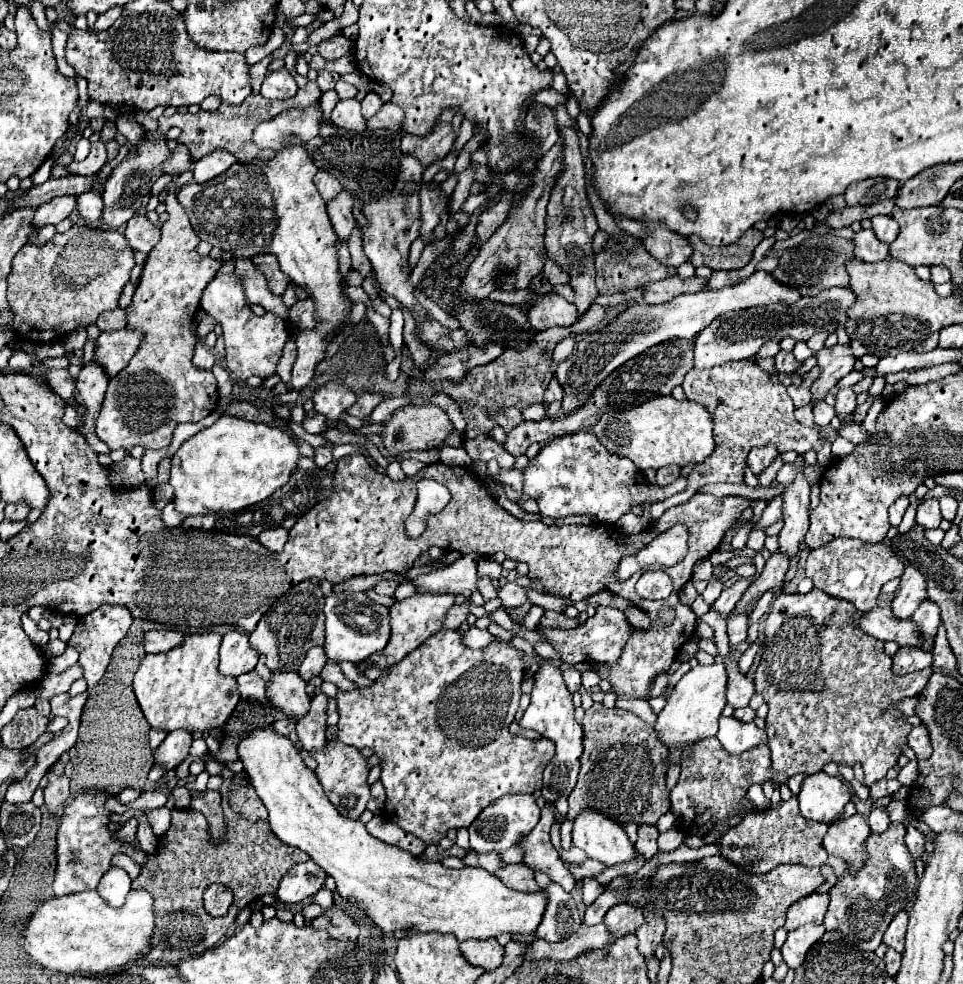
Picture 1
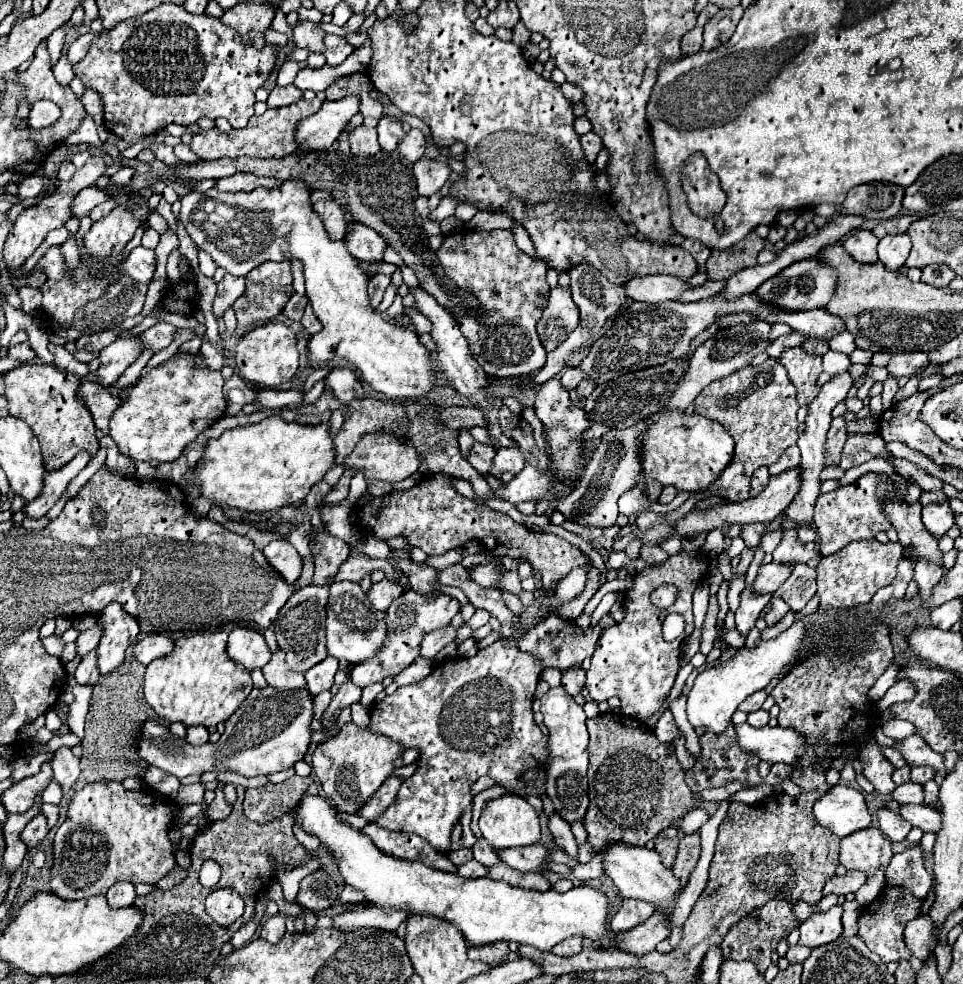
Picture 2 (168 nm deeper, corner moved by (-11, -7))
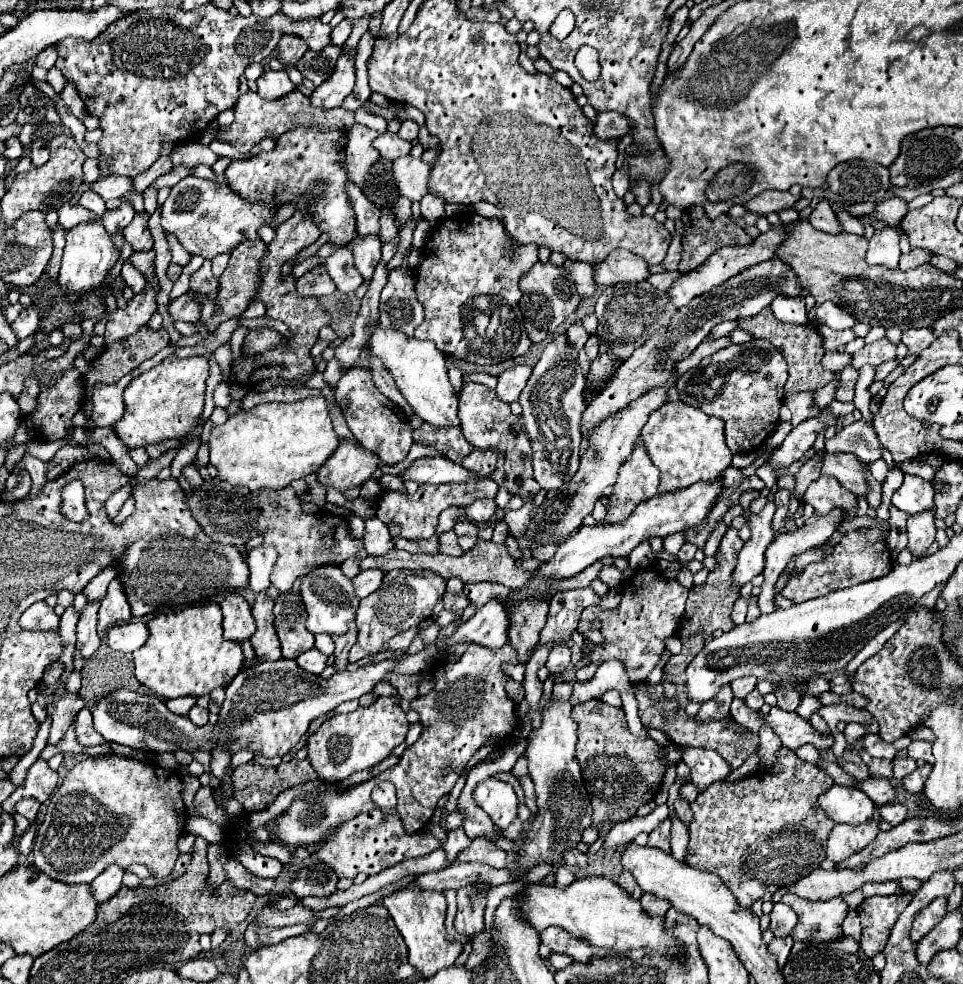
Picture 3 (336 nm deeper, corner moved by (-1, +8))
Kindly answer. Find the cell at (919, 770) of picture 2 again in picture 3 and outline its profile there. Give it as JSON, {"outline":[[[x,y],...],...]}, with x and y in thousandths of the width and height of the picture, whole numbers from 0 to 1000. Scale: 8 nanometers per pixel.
{"outline":[[[948,753],[944,759],[942,759],[942,765],[946,771],[958,771],[963,775],[969,775],[969,767],[967,767],[967,755],[963,753]]]}

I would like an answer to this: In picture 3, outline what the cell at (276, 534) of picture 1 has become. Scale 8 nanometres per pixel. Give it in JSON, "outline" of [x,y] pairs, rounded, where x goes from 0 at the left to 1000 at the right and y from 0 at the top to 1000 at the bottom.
{"outline":[[[269,554],[256,562],[256,574],[259,574],[259,597],[265,603],[271,603],[279,597],[279,586],[283,582],[288,570],[286,554]]]}

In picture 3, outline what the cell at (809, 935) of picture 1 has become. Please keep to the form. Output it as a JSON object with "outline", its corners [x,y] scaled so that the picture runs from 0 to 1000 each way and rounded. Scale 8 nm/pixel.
{"outline":[[[805,918],[803,926],[801,926],[801,946],[805,948],[807,954],[815,954],[821,950],[823,942],[828,940],[828,930],[826,926],[815,920],[815,918]]]}

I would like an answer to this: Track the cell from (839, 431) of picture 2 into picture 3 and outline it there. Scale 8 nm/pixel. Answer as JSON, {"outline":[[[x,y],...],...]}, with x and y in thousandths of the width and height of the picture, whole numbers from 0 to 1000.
{"outline":[[[846,458],[846,460],[844,460],[844,464],[842,464],[842,466],[838,466],[838,468],[836,468],[836,473],[834,473],[834,475],[830,477],[830,481],[828,481],[826,503],[828,503],[828,507],[830,507],[830,509],[834,507],[834,501],[836,501],[836,497],[840,495],[840,491],[842,491],[842,489],[846,489],[850,483],[853,483],[853,481],[850,481],[850,458]]]}

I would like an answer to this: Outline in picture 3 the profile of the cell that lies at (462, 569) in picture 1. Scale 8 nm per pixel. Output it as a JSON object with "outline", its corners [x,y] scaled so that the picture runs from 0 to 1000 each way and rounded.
{"outline":[[[391,525],[379,529],[377,554],[379,554],[379,560],[389,566],[402,564],[404,560],[410,558],[410,552],[408,552],[408,546],[404,544],[402,534],[398,534],[398,529],[394,529]]]}

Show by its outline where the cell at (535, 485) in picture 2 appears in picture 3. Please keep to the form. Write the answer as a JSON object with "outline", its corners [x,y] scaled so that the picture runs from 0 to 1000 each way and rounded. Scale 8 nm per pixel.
{"outline":[[[439,464],[429,468],[421,477],[418,489],[431,491],[485,491],[499,489],[497,483],[491,483],[487,477],[472,468],[464,468],[462,464]]]}

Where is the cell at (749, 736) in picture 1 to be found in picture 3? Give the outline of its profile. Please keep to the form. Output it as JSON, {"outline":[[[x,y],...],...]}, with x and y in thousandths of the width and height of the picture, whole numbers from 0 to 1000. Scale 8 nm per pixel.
{"outline":[[[801,718],[801,723],[792,729],[792,737],[801,739],[803,745],[811,751],[813,759],[828,763],[832,757],[842,755],[846,757],[850,763],[861,761],[865,757],[865,749],[853,749],[840,733],[836,733],[834,729],[830,729],[828,725],[819,725],[813,723],[809,718]]]}

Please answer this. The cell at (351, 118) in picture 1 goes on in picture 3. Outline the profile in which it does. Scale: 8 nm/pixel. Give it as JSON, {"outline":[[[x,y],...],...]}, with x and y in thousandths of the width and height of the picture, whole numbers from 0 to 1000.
{"outline":[[[369,125],[362,133],[360,133],[360,147],[358,147],[358,158],[360,158],[360,170],[362,170],[362,178],[369,184],[371,190],[377,190],[381,184],[381,176],[385,172],[385,168],[394,162],[391,151],[387,149],[387,141],[389,141],[391,133]]]}

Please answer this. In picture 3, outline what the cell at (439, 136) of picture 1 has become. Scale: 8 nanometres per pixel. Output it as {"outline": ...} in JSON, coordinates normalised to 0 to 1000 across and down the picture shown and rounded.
{"outline":[[[427,158],[410,162],[408,170],[414,196],[427,204],[437,204],[443,196],[443,180],[448,170],[439,162],[431,162]]]}

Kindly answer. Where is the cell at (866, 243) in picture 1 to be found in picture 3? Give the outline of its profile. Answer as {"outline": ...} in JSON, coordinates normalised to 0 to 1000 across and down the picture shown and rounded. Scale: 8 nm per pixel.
{"outline":[[[853,202],[853,206],[844,212],[842,221],[840,221],[840,227],[850,233],[850,235],[857,235],[857,237],[863,237],[863,239],[871,239],[875,237],[875,231],[871,227],[871,223],[867,221],[865,212],[861,210],[861,206],[857,202]]]}

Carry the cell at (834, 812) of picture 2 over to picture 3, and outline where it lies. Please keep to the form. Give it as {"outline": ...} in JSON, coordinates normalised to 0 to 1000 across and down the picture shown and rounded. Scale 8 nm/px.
{"outline":[[[865,798],[859,806],[850,808],[850,820],[867,836],[892,838],[907,832],[907,814],[892,802]]]}

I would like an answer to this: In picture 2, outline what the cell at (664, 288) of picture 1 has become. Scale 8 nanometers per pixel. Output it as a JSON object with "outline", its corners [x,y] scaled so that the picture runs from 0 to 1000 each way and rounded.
{"outline":[[[659,280],[649,289],[649,301],[661,307],[682,309],[688,305],[703,305],[707,297],[715,295],[715,291],[701,280]]]}

